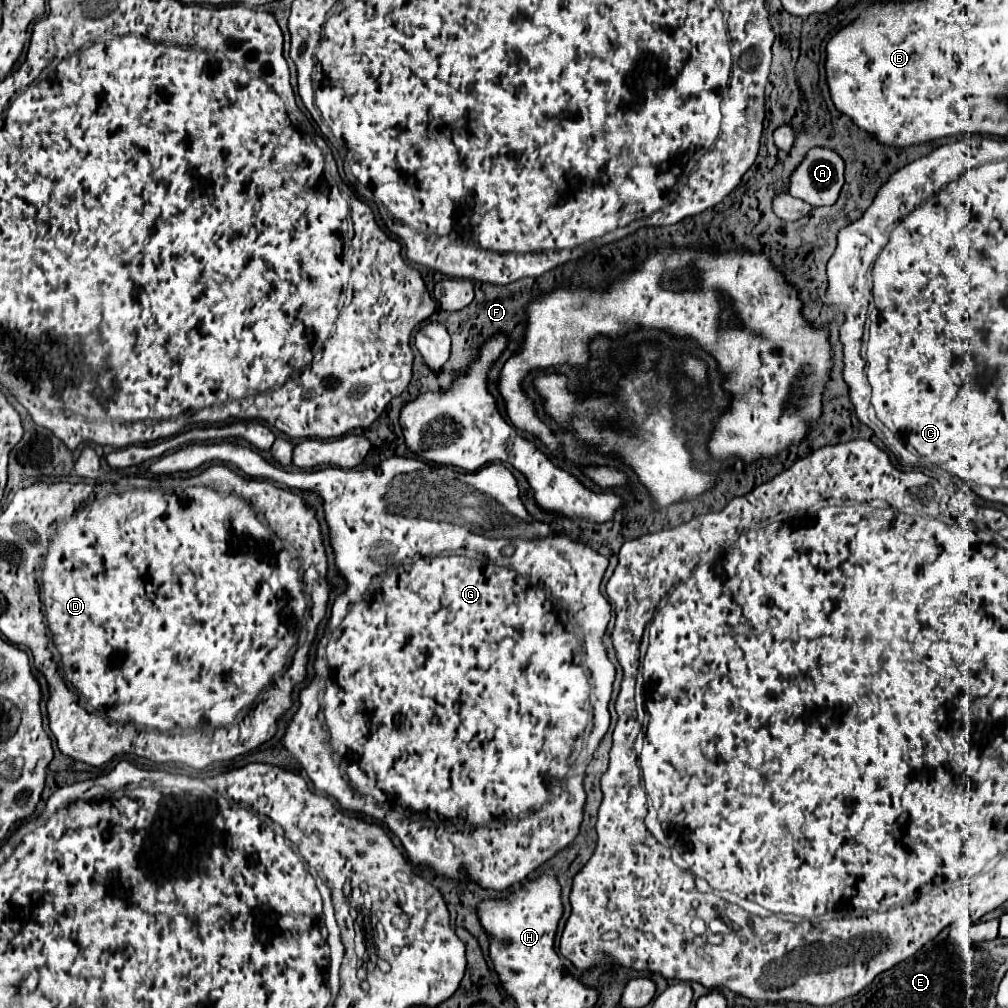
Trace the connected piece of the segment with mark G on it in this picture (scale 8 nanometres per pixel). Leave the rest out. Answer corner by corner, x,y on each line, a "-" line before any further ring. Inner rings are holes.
193,443
169,455
159,457
149,467
149,471
153,475
187,473
187,471
199,469
205,463
231,463
237,469
241,469
245,475
249,475
251,479
271,479
285,487
295,487
299,491
315,493
323,501
325,521
329,525
331,549
335,555
335,567
339,575
345,579
345,589
337,593
335,603
331,607
326,632
317,642
314,662
317,675
309,685
305,685
299,691
299,709
289,719
285,727
285,735
281,737
281,745
287,749
287,753
291,753
299,761
303,771
313,781
315,789
325,791
331,797
335,797
341,803
341,807
349,813
359,813
359,815
385,823
389,831
399,837
403,849
407,851
409,861
415,867
425,867
445,881
457,881
457,883
471,881
471,883
477,883
481,889
507,891
509,887
527,879
529,873
533,873
543,863
547,863
555,853
571,845
583,823
583,805
586,802
583,787
585,769
611,723
609,701
611,701
611,689
615,681
615,667
609,661
607,649
603,643
609,617
611,617
611,607
599,591
601,577
609,563
607,557
603,557
601,553
597,553
595,549
591,549
589,545
581,541
569,539
565,533
555,533
547,523
533,519
519,497
517,479
511,475
507,467
497,465
497,463
485,465
473,473
459,473
459,479
463,479
463,483
471,483
471,487
479,487
479,491
483,491
483,495
491,495
495,503
503,503
503,511
507,511
511,519
519,519
519,523
527,523
527,527
531,527
531,535
511,535
511,539
483,539
483,535
471,535
467,527
455,527
455,523
435,523
435,519
419,519
419,515
395,515
395,511
391,511
391,499
387,499
387,491
391,491
391,479
399,479
399,475
403,475
403,479
419,479
419,475
427,471
427,463
419,459
391,457
383,461
379,467
363,469
363,471
355,471
355,469
345,471
337,467
325,467
325,469
309,471
309,473
307,471
289,473
267,463
257,451
249,447
237,447
231,443
211,443
211,445
-
457,549
477,549
477,553
475,555
455,553
-
321,691
323,691
321,705
323,705
323,715
325,715
325,725
329,729
331,745
329,743
325,745
321,725
317,721
317,713
319,713
317,697

